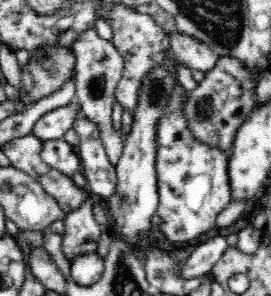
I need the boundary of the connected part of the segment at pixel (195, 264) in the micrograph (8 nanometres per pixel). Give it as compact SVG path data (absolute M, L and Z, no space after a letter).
M218 234L210 236L206 241L200 243L190 257L182 263L180 276L190 280L211 274L213 266L228 248L226 237Z

